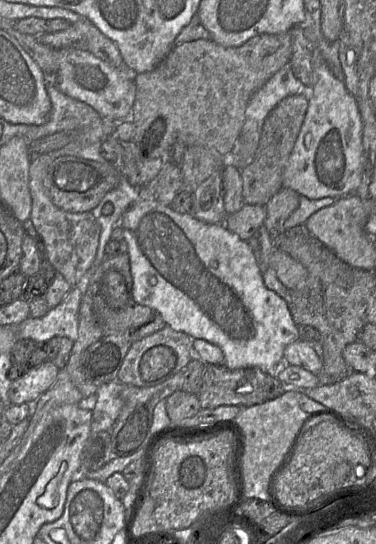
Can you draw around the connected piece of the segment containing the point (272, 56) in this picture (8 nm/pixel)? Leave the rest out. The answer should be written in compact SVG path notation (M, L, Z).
M290 31L281 34L257 35L238 47L224 47L217 44L212 39L200 39L175 45L164 60L153 70L141 74L134 74L133 80L136 86L136 101L133 107L132 116L130 118L135 125L135 133L132 141L135 142L147 158L166 159L166 161L168 161L169 150L176 142L184 143L186 148L189 146L202 146L216 151L223 157L228 157L241 133L245 122L246 108L250 99L255 92L260 89L278 70L289 63L292 51L292 36Z

